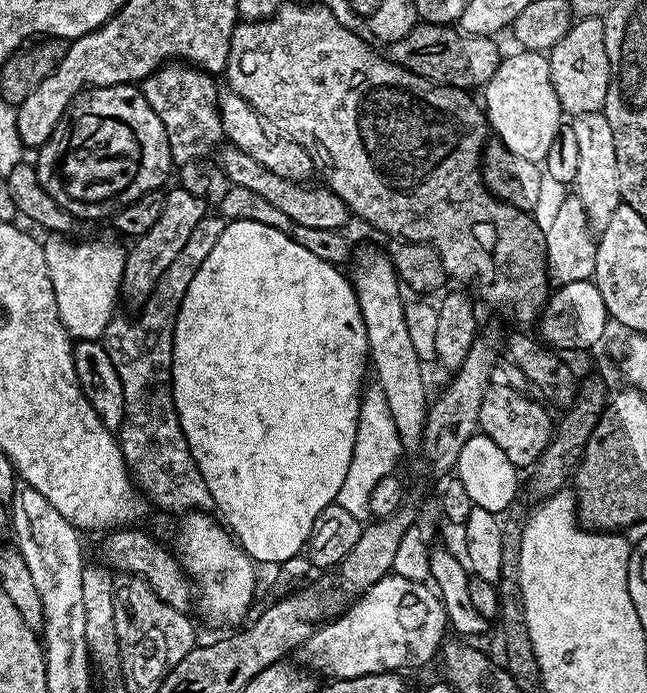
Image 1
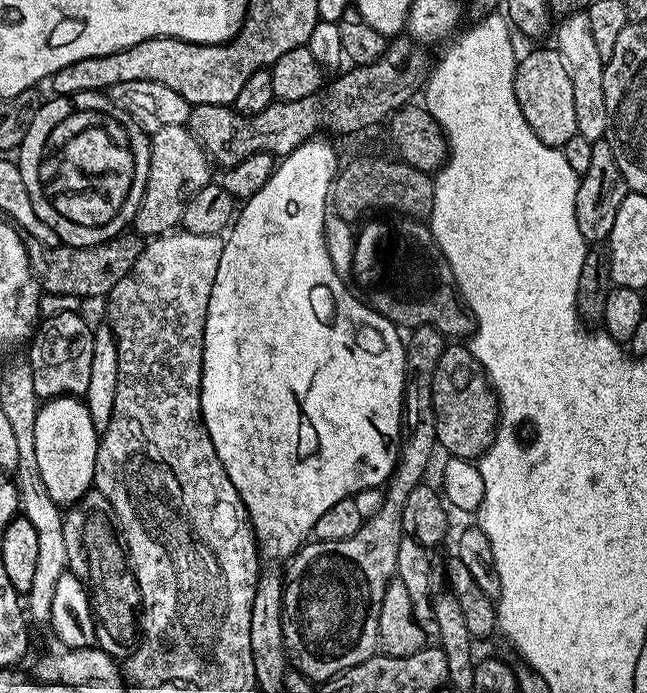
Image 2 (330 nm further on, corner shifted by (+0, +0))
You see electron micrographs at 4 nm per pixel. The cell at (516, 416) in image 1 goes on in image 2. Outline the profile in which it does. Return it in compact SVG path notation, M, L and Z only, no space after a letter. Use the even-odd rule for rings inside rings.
M449 343L444 349L442 358L438 358L438 366L434 370L432 397L436 419L436 442L443 451L444 448L448 451L449 457L457 456L463 460L476 462L494 442L496 426L500 423L500 404L496 401L496 392L492 388L492 383L488 381L488 376L484 373L478 358L474 358L471 347L464 345L463 348L460 344L463 343Z

